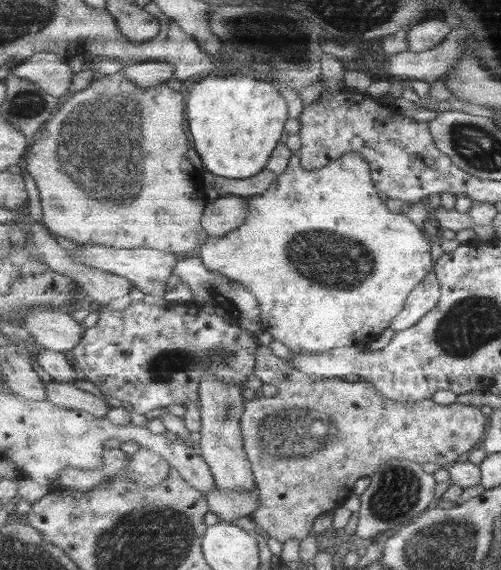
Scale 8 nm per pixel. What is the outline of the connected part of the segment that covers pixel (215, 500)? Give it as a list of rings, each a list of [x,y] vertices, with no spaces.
[[[216,489],[212,492],[205,493],[208,502],[211,504],[211,511],[216,515],[220,516],[223,521],[233,522],[242,518],[242,516],[254,516],[255,512],[260,508],[261,505],[261,492],[258,489],[255,491],[242,492],[242,491],[231,491],[224,489]]]

